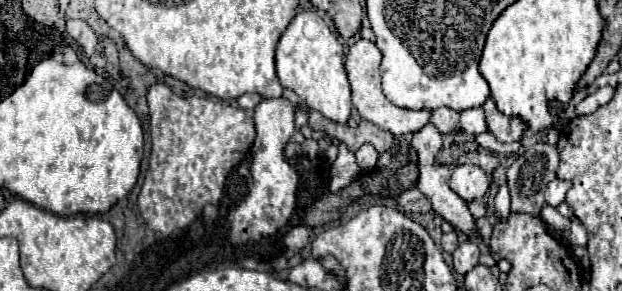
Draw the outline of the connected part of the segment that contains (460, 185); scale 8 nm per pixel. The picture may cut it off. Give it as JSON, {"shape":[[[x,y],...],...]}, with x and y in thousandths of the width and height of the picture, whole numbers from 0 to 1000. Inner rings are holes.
{"shape":[[[746,564],[746,570],[733,570],[727,584],[727,612],[723,612],[723,646],[746,680],[749,694],[768,687],[775,680],[785,646],[788,646],[788,612],[781,605],[781,591],[772,570],[759,570],[759,564]]]}

